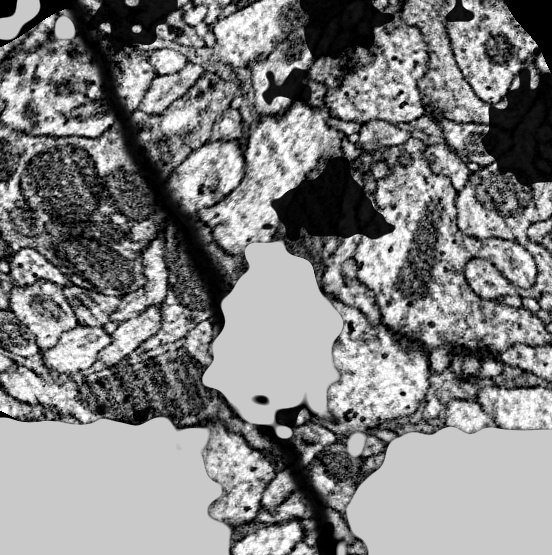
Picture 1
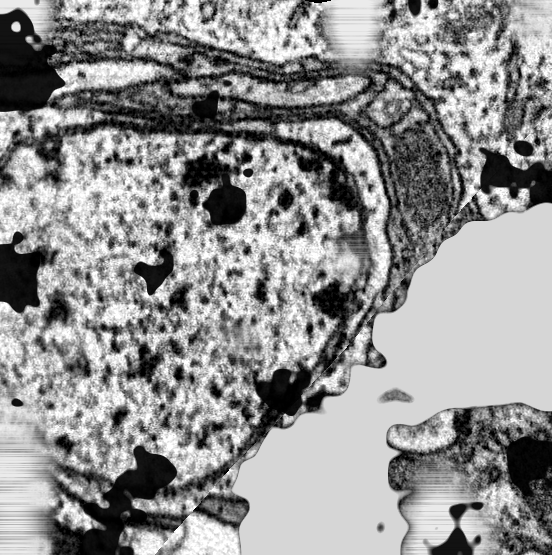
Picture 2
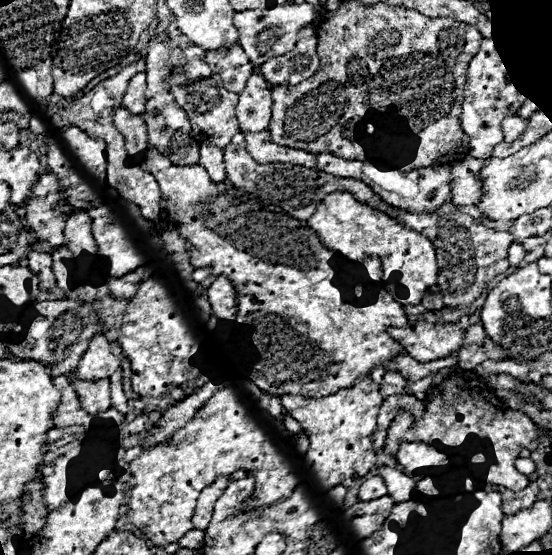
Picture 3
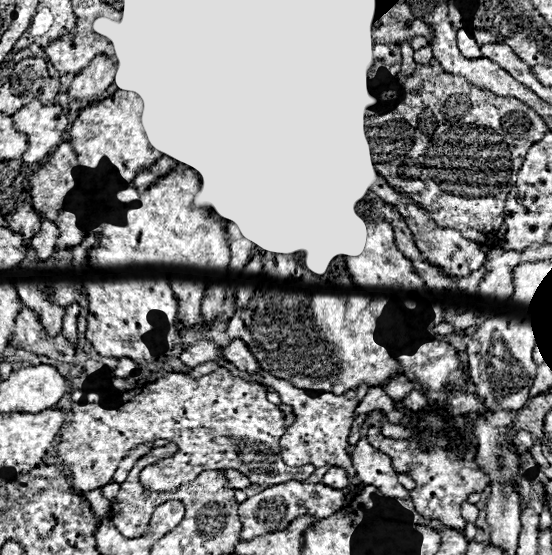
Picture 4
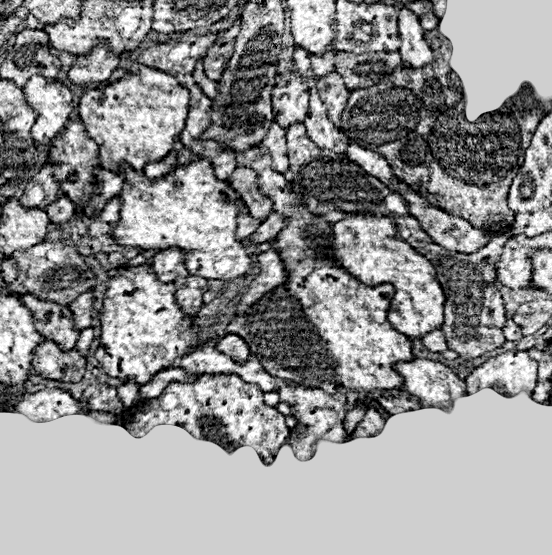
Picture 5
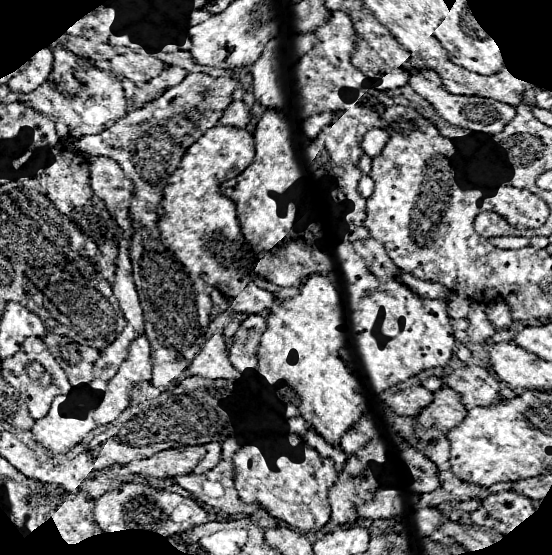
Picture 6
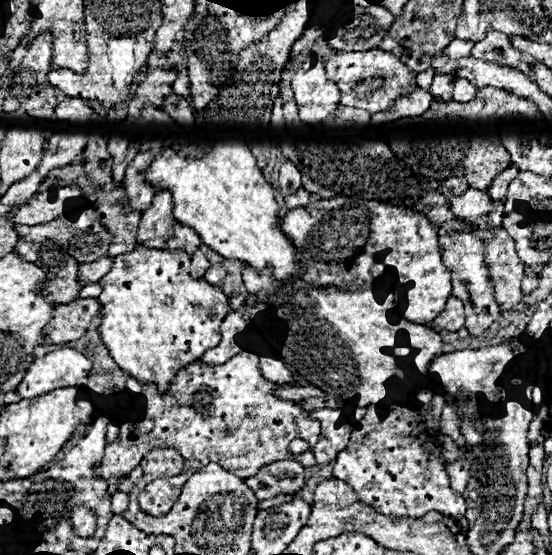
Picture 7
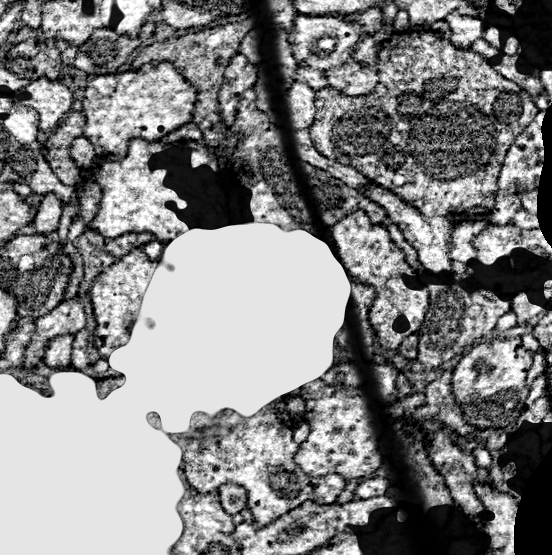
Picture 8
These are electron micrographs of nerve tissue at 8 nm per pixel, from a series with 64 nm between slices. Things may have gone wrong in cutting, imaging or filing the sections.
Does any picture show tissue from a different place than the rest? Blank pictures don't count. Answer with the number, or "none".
2

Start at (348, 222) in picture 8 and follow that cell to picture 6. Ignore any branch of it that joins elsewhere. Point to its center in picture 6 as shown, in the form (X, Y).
(199, 224)

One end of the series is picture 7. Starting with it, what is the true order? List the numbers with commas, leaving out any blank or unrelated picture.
7, 1, 6, 5, 4, 3, 8

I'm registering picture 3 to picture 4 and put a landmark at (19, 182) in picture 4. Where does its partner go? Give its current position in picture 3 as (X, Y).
(18, 222)

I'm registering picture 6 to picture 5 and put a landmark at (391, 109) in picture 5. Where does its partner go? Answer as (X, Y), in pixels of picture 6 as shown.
(74, 308)

